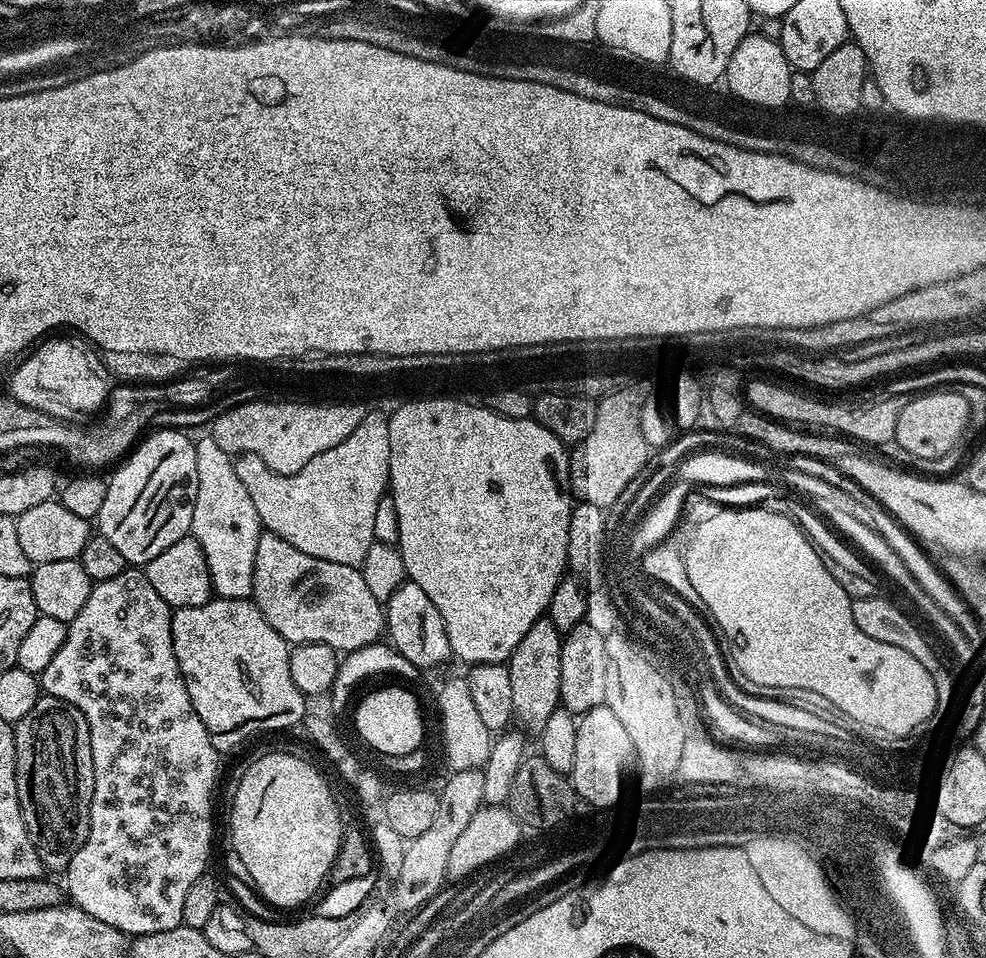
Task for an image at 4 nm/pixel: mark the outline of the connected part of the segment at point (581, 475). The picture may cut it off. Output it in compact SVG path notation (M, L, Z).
M628 390L609 392L599 397L590 434L571 449L568 462L571 491L577 501L607 509L649 460L650 449L642 438L637 401L632 401Z

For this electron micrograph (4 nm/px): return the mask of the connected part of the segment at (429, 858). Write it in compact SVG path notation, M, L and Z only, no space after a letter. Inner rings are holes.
M471 768L452 772L449 777L444 784L444 789L439 789L437 814L431 819L431 825L421 835L407 841L402 870L399 871L394 883L396 904L404 912L415 913L441 890L446 880L444 863L448 861L450 846L454 846L454 841L462 835L462 830L466 830L470 818L474 818L476 811L484 804L482 794L484 774L481 769Z

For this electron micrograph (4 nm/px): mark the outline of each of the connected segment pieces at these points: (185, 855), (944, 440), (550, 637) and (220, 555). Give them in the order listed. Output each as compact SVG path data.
M128 566L122 574L117 574L114 578L95 581L90 590L90 598L86 598L86 606L78 610L76 617L68 625L58 622L58 618L37 615L34 626L30 626L26 638L22 638L22 646L18 646L16 659L17 668L39 674L43 695L70 702L70 706L82 710L86 718L94 768L94 790L90 802L86 842L82 842L74 858L70 858L66 869L66 896L75 907L86 910L86 914L106 922L106 926L114 926L128 938L158 934L183 925L182 906L186 894L189 893L190 886L206 872L208 855L212 852L212 791L216 788L216 775L220 772L222 756L210 742L210 734L206 726L202 726L202 718L198 718L190 702L190 694L186 694L186 682L178 670L178 658L174 658L172 614L173 609L169 608L166 602L162 602L162 598L158 598L158 593L154 591L154 586L150 586L143 571L139 567Z
M929 390L913 395L898 416L894 444L916 462L942 458L956 442L964 439L968 418L967 402L956 390Z
M547 618L536 620L534 626L530 626L530 630L526 630L522 642L518 642L518 646L514 646L512 657L506 662L510 674L512 710L518 724L520 720L521 726L519 725L519 727L525 733L539 734L546 726L546 718L550 718L550 714L554 714L554 710L561 707L561 639L562 633L557 630L552 620Z
M204 434L201 440L195 441L196 445L196 461L198 462L198 490L194 498L194 518L192 519L191 535L196 537L198 546L202 546L202 554L206 554L206 566L210 570L210 582L212 583L213 593L222 600L247 600L252 595L252 583L254 582L254 554L258 554L258 538L262 531L262 525L258 518L258 510L254 510L254 501L250 498L250 490L246 490L246 486L242 486L242 478L238 478L236 473L236 465L233 457L226 450L222 450L222 446L218 446L218 442L214 442L211 435Z

